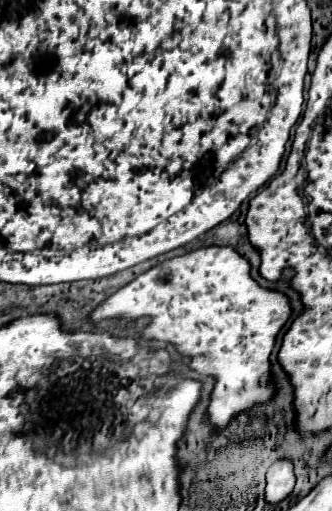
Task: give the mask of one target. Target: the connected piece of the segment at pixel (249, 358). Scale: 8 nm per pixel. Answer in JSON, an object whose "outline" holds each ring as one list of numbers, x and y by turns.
{"outline":[[207,246,165,260,137,276,131,284,109,296,91,318,99,322,113,316,123,320,151,316,153,322,140,332,143,339,173,344,182,357,188,358,188,366,193,370,217,378,209,420,223,428,235,414,273,396,269,354,289,314,287,296,261,288,249,276,249,262,243,256,233,248]]}

